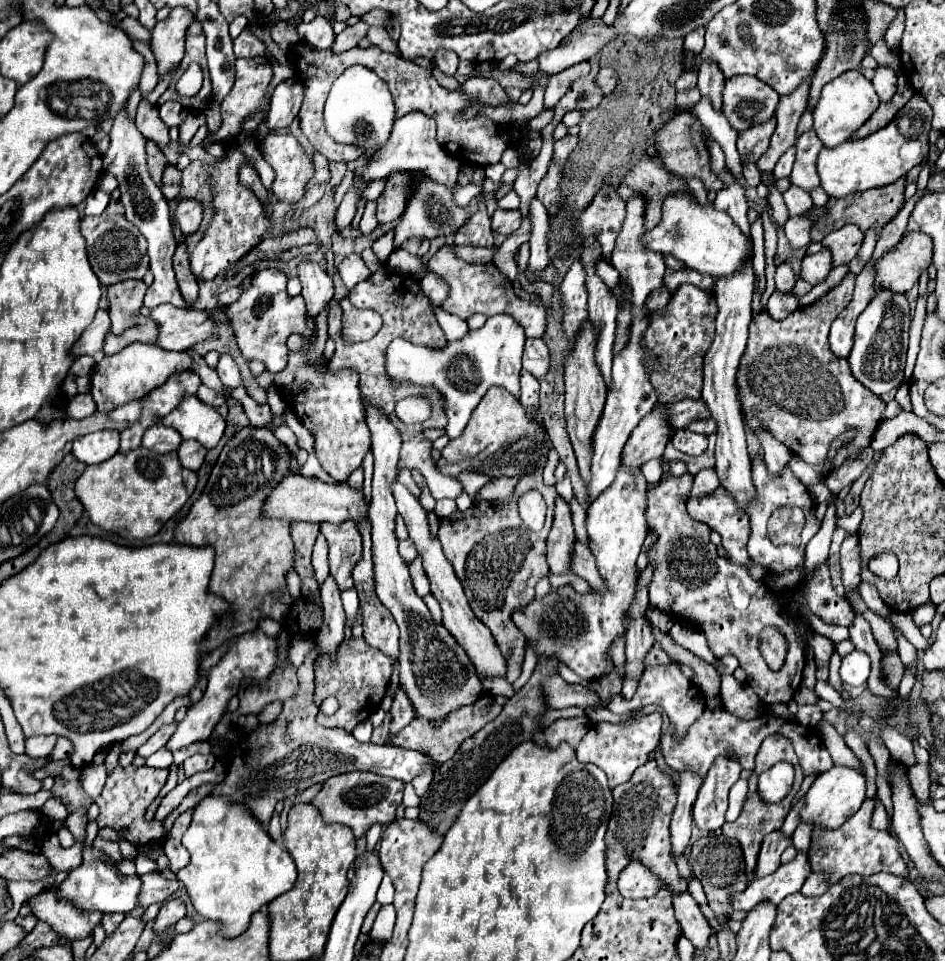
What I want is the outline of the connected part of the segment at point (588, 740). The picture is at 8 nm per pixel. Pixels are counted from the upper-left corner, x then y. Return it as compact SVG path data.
M658 711L638 719L632 725L624 725L624 727L612 725L612 723L596 723L594 727L590 727L588 735L576 747L578 761L580 763L592 763L592 765L600 767L608 775L608 783L614 789L616 785L626 783L632 777L632 773L648 761L650 753L658 747L660 725L662 725L662 715Z

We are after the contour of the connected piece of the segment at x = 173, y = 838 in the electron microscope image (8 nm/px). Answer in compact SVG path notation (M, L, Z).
M188 809L188 811L184 811L178 819L176 819L176 823L174 823L174 827L172 827L172 831L168 833L168 837L166 837L166 843L164 843L164 853L166 853L166 857L168 857L168 861L170 861L170 869L174 871L174 873L178 873L182 867L186 867L188 865L188 861L190 861L190 857L188 857L188 851L182 847L182 835L184 835L184 831L188 829L188 825L190 825L190 819L192 819L192 809Z

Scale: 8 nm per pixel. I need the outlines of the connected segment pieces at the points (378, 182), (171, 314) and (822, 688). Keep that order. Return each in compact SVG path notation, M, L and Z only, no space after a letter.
M374 179L374 183L368 183L366 191L362 191L362 199L376 201L378 195L382 195L382 187L386 187L386 179Z
M168 303L152 309L152 319L160 325L158 345L168 351L188 351L216 329L216 319L206 311L178 309Z
M818 681L816 683L816 695L820 697L820 699L826 699L826 701L830 701L832 705L836 708L840 708L841 705L844 703L842 697L840 697L840 693L832 687L832 685L828 685L828 683L824 683L824 681Z

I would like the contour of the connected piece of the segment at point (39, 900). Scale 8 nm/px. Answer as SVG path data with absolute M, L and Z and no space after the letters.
M46 889L38 893L36 897L30 899L32 913L40 919L46 921L58 931L60 935L68 937L70 941L74 939L86 939L94 933L96 925L102 923L102 913L100 911L78 911L70 903L58 901L54 889Z

